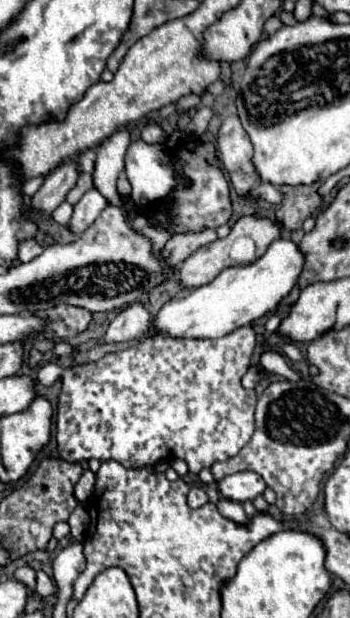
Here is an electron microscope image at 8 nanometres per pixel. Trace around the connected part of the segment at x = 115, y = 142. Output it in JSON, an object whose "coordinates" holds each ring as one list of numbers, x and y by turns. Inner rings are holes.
{"coordinates":[[125,129,115,131,109,135,103,143,97,145,97,163,93,171,93,183,95,189,109,201,109,205,121,207,121,195,115,189,117,177,123,171,123,159,127,153,127,147,131,143,131,137]]}

